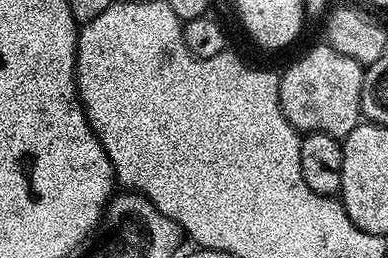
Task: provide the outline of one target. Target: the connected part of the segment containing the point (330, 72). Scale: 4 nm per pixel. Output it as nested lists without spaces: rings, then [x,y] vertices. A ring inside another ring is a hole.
[[[327,45],[310,48],[301,59],[294,60],[285,71],[279,72],[280,104],[286,121],[290,121],[290,125],[301,133],[321,131],[343,140],[345,135],[350,134],[362,122],[360,102],[364,73],[365,68],[354,57],[346,57]]]

